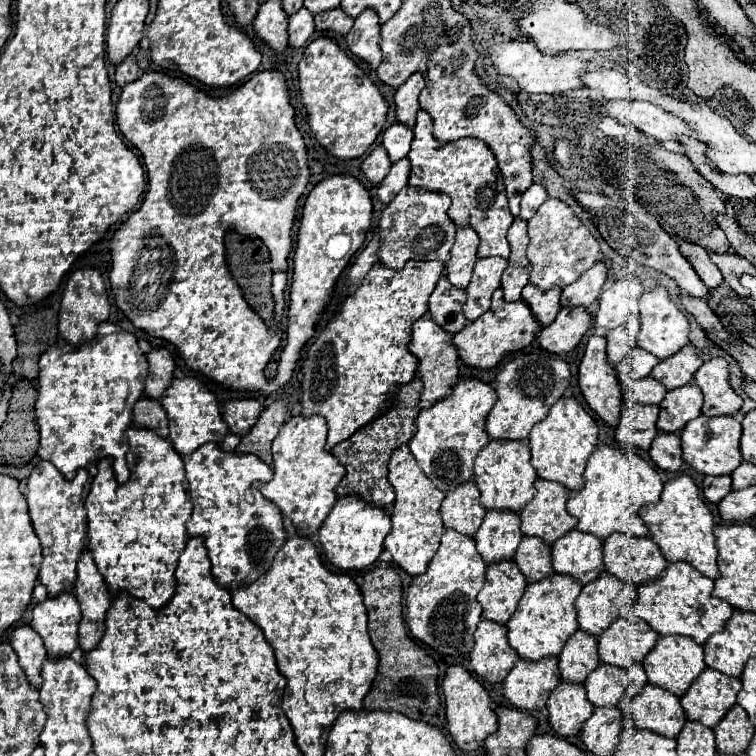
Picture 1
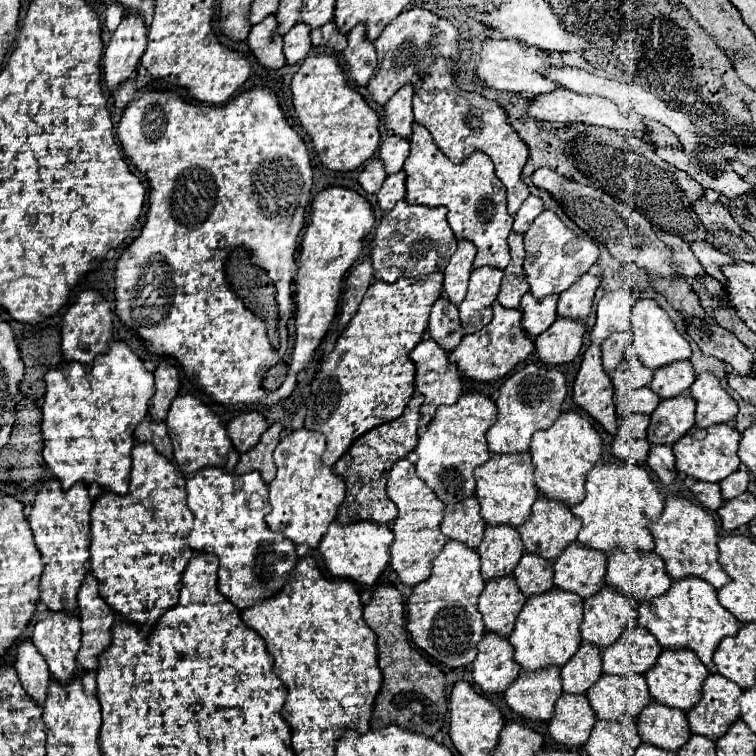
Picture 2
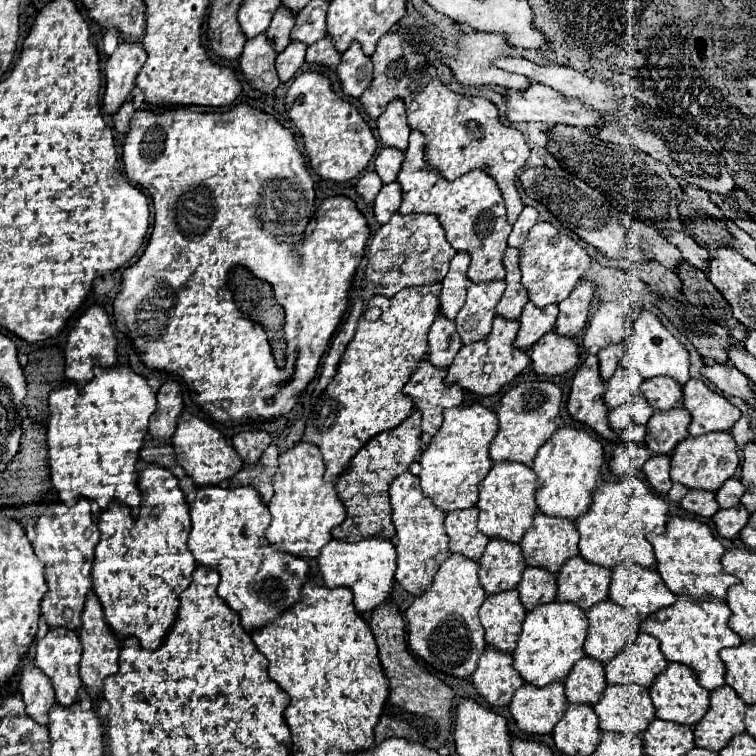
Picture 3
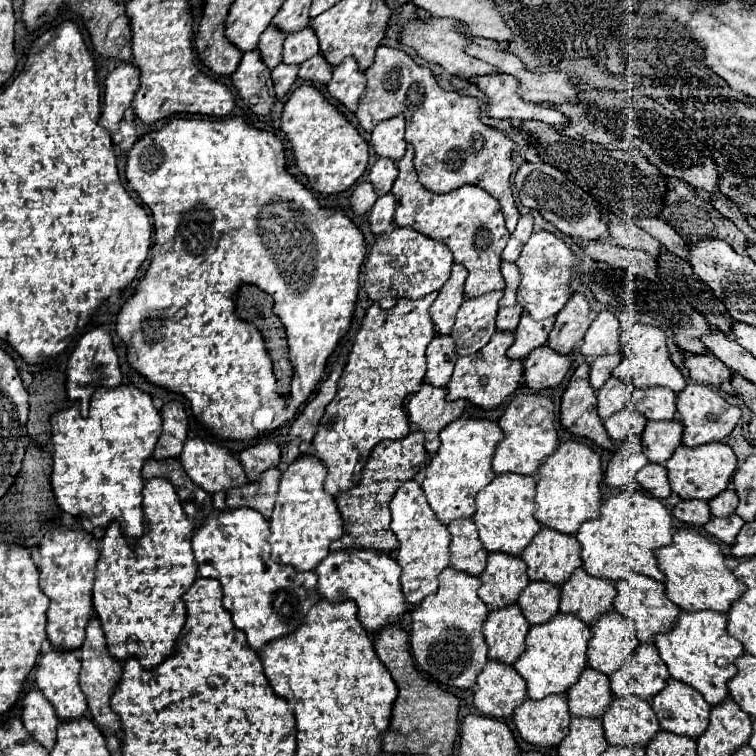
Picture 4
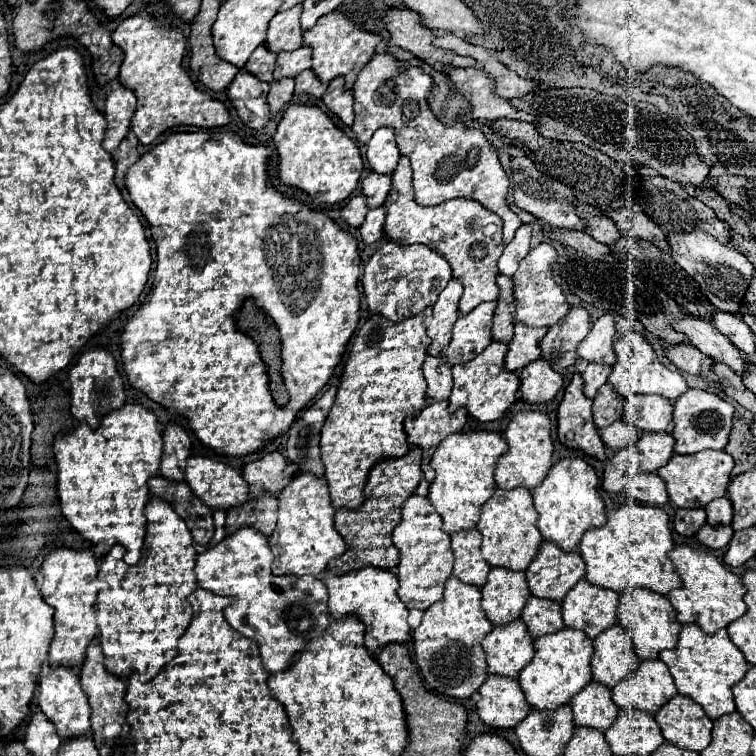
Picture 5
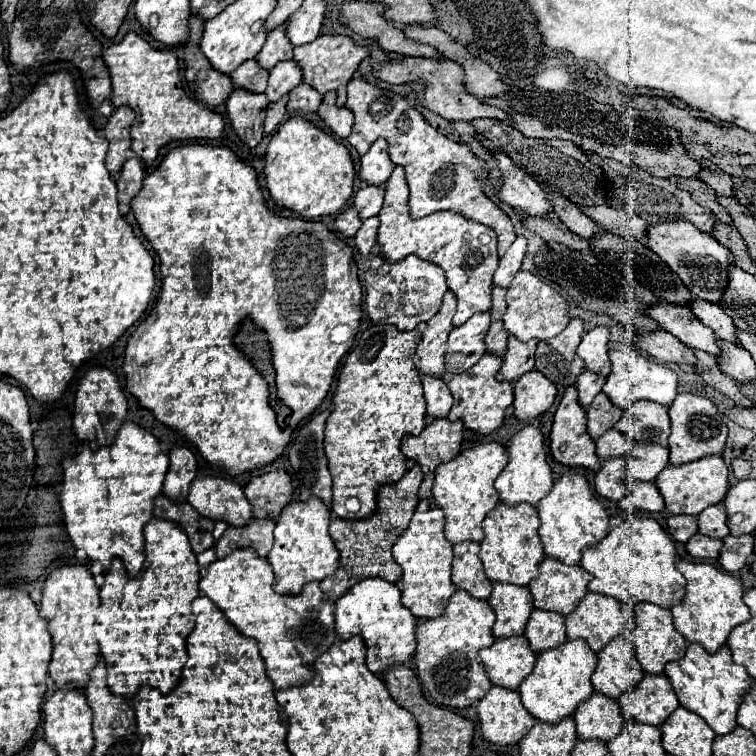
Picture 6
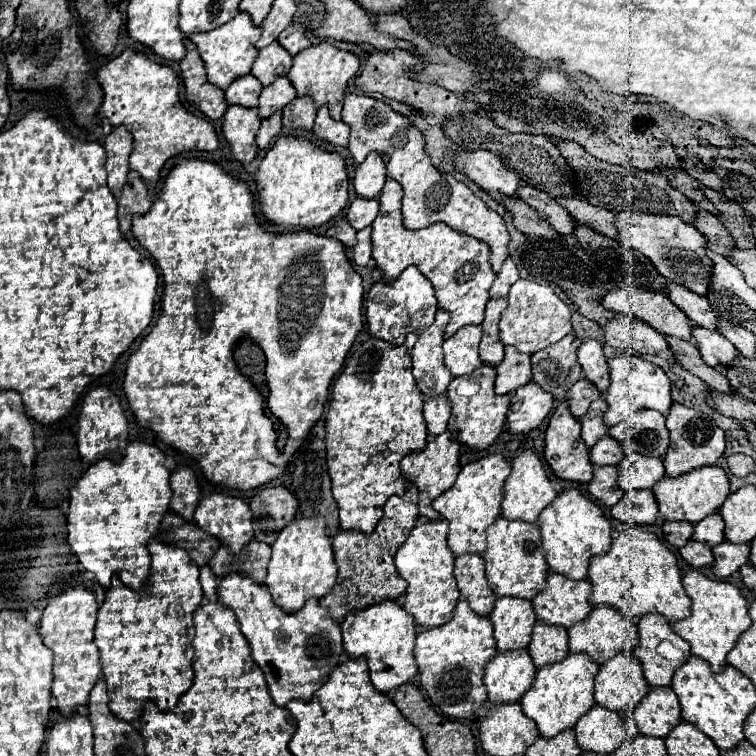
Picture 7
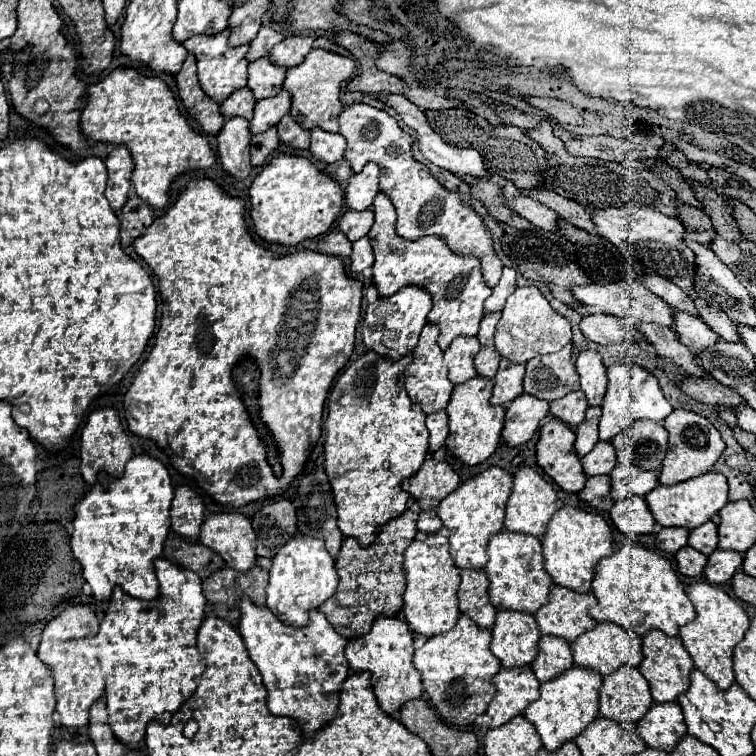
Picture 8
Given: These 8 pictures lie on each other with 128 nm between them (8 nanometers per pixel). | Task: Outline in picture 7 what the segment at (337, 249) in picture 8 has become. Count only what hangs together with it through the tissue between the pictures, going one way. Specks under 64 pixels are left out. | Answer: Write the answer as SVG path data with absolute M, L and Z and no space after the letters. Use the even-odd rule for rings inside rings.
M346 218L334 220L334 222L328 226L326 236L328 236L328 238L334 238L334 240L342 242L344 246L350 246L350 248L356 244L356 230L346 222Z

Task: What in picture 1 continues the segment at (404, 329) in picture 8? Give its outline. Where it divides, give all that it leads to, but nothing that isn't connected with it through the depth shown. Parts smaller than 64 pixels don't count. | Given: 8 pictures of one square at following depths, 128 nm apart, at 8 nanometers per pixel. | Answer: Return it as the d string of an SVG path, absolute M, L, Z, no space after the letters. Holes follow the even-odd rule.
M402 188L398 196L384 208L378 224L380 248L378 258L384 266L392 270L404 268L406 260L440 260L446 262L450 258L450 248L456 238L456 226L448 218L450 198L438 192L426 192L418 188Z

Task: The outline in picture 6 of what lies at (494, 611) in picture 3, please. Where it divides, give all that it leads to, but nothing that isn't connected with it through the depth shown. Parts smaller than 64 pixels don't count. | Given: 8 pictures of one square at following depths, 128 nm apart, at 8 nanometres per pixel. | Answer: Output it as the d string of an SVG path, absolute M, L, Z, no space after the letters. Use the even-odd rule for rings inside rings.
M526 636L502 638L480 652L486 676L494 686L516 690L532 672L536 654L530 650Z

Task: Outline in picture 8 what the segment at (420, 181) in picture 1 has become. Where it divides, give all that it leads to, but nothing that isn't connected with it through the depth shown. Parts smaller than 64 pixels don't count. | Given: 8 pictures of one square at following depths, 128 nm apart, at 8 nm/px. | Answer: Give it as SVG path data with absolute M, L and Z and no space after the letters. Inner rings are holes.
M378 194L374 198L374 226L368 232L368 240L376 256L372 266L374 272L372 282L378 288L380 298L388 298L408 284L424 288L432 296L432 310L428 312L426 322L436 324L440 328L438 346L442 350L446 350L456 336L474 336L484 316L484 300L492 292L482 280L478 260L454 256L454 252L446 248L446 242L434 236L432 238L426 236L416 242L402 240L396 234L394 226L396 226L394 206L386 200L386 196Z

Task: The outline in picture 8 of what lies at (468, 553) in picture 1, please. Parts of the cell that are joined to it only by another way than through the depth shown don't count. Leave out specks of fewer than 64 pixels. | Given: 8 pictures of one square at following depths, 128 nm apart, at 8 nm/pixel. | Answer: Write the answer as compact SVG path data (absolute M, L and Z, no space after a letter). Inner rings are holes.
M462 614L458 624L450 632L426 640L426 644L414 654L414 666L422 674L424 692L428 694L430 704L450 724L472 724L476 716L486 712L496 694L492 678L496 672L500 672L502 666L490 652L490 636L490 630L478 628L466 614Z

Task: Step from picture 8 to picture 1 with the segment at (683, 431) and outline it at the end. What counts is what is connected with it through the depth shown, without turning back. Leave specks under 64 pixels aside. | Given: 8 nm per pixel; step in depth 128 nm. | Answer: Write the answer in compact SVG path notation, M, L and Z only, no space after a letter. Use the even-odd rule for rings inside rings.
M710 358L694 374L694 382L704 394L702 416L732 416L740 410L742 398L728 384L728 364L724 358Z

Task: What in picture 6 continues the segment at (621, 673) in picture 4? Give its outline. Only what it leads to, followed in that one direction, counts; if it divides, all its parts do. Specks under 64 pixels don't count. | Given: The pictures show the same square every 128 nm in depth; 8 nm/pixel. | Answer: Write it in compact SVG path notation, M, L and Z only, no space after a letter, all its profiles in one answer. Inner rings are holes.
M644 676L638 688L622 696L622 714L650 726L664 724L666 718L680 706L668 682L670 680L666 676Z

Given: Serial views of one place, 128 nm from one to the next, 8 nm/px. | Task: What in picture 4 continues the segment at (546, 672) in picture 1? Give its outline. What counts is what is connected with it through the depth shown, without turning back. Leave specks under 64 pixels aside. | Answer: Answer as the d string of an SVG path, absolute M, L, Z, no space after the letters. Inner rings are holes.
M548 696L546 700L526 700L514 712L518 734L532 746L558 746L568 736L570 712L566 696Z

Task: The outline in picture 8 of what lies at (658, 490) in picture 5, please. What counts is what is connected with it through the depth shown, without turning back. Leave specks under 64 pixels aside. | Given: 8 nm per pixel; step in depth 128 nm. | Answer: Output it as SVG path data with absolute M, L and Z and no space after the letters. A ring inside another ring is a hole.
M632 496L616 502L610 510L610 518L616 524L616 528L624 532L628 538L650 534L656 524L642 496Z

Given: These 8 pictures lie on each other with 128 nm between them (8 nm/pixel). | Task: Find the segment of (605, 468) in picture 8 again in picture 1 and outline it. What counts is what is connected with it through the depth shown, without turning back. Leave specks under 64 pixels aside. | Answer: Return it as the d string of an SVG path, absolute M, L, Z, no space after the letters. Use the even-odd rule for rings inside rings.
M646 378L624 388L624 402L626 404L660 404L664 394L666 394L666 388L662 388L662 384L658 384L654 378Z

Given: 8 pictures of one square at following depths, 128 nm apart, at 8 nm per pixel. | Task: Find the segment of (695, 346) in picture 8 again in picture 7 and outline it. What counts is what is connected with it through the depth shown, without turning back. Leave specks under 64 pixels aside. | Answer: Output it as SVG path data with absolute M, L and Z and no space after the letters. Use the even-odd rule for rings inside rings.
M694 326L692 336L704 362L716 370L730 366L734 362L734 356L738 356L738 350L716 330Z

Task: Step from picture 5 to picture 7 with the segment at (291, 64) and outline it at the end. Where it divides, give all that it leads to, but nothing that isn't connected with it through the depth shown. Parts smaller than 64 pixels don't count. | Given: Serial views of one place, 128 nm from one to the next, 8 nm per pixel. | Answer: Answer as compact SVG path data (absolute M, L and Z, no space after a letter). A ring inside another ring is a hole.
M280 76L278 82L270 84L270 88L264 88L258 100L258 116L260 120L270 118L274 112L282 110L286 104L290 104L296 98L294 86L286 76Z

